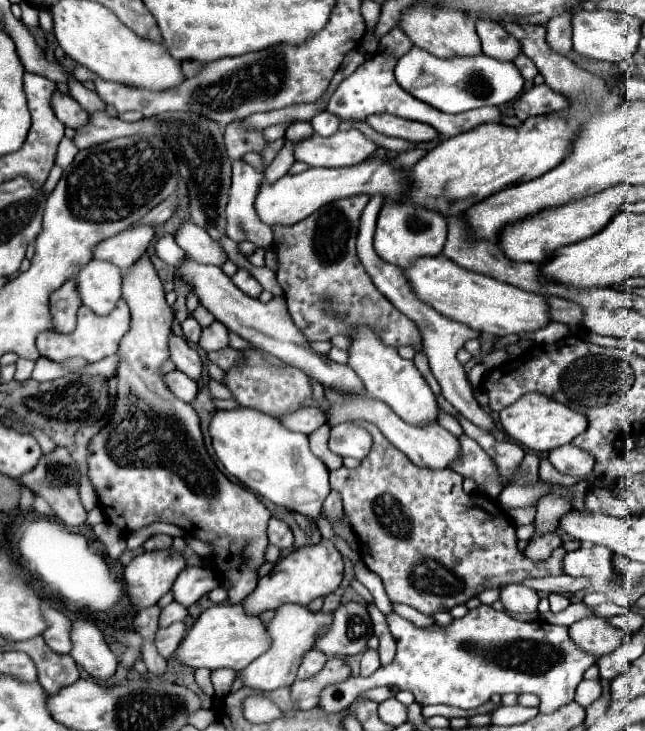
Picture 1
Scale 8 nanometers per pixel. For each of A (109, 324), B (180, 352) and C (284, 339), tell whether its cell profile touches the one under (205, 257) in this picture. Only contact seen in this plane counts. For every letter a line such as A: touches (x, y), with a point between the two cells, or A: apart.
A: apart
B: apart
C: touches (203, 263)

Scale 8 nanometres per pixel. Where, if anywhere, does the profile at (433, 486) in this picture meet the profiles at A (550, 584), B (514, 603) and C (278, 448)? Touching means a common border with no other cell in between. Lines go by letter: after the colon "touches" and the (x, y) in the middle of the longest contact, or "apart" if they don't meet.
A: touches (540, 576)
B: touches (509, 583)
C: touches (329, 480)

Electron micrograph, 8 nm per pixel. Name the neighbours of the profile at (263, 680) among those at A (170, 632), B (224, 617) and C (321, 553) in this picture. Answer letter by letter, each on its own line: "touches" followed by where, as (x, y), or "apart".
A: apart
B: touches (264, 652)
C: touches (291, 602)

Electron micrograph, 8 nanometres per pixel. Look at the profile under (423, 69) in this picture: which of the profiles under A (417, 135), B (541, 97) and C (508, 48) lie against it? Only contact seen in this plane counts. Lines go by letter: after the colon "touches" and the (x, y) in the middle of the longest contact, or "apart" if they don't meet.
A: apart
B: touches (519, 95)
C: touches (495, 58)

